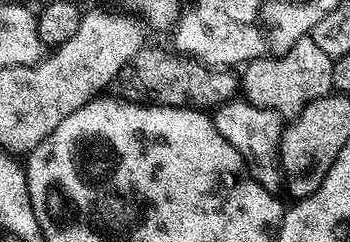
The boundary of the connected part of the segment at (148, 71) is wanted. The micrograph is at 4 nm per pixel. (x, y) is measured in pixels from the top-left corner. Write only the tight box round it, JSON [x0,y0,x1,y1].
[130,45,238,111]

